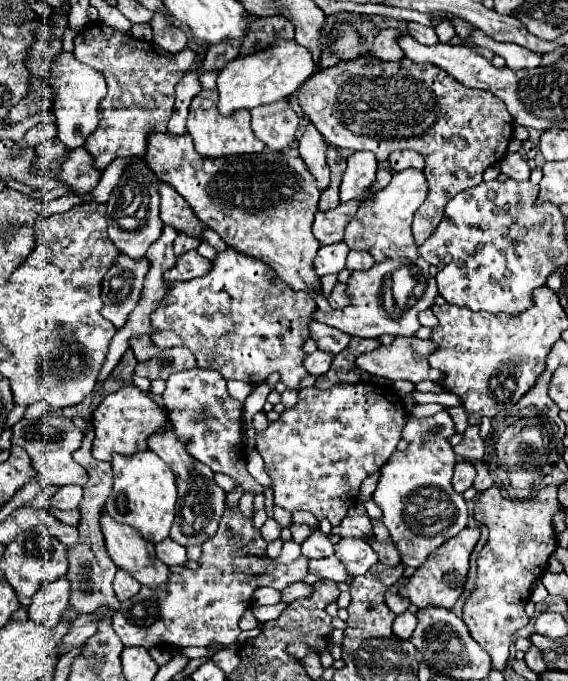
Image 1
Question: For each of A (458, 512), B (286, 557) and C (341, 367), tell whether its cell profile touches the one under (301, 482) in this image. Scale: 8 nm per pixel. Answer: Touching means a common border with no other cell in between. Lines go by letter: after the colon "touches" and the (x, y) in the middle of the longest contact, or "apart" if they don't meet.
A: touches (404, 426)
B: apart
C: touches (337, 383)

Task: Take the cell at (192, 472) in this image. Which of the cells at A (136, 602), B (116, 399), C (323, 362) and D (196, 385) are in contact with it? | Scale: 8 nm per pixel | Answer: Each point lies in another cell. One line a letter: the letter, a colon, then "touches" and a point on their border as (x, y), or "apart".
A: touches (217, 526)
B: touches (155, 433)
C: apart
D: touches (186, 450)

